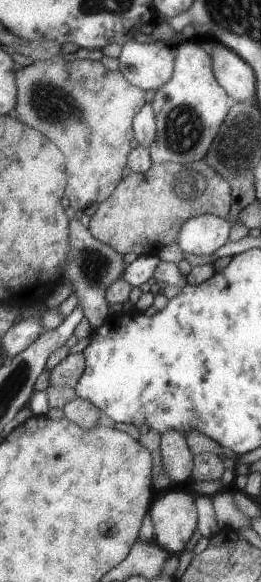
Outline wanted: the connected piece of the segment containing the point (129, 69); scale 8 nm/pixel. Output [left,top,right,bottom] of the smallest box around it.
[118,39,173,89]

